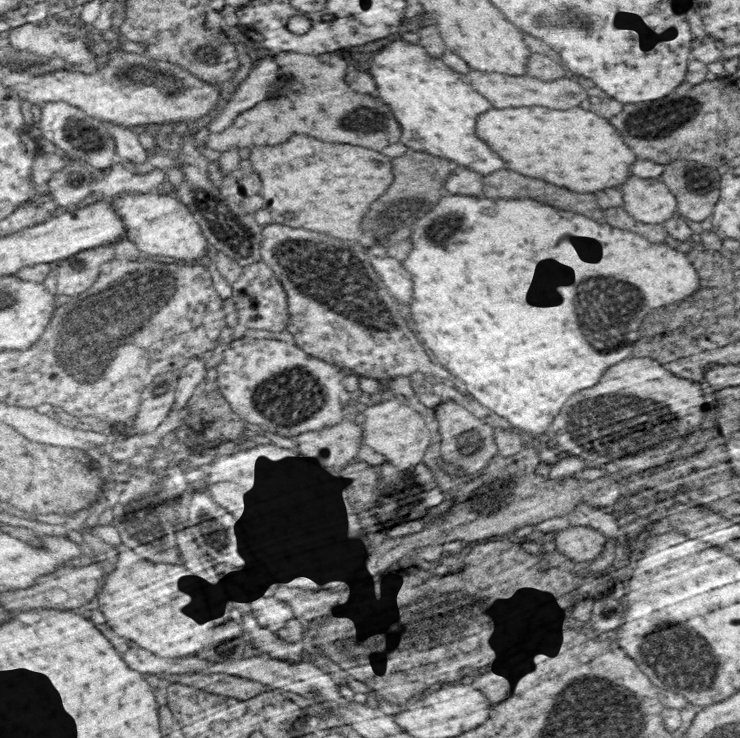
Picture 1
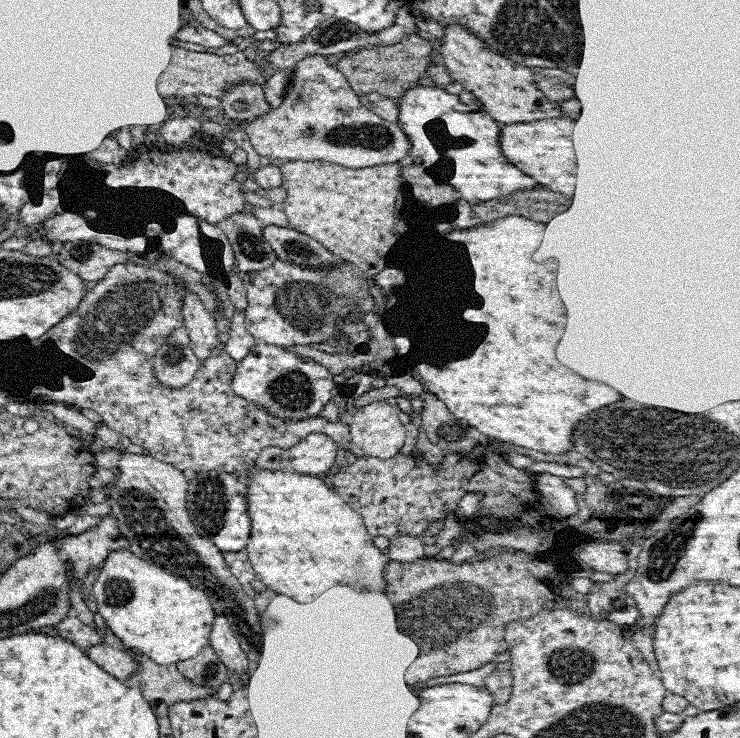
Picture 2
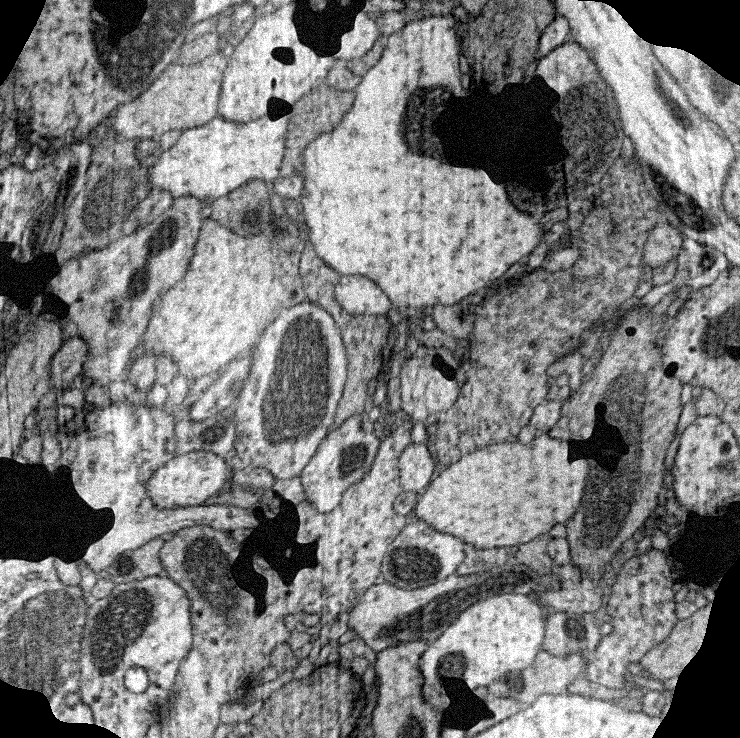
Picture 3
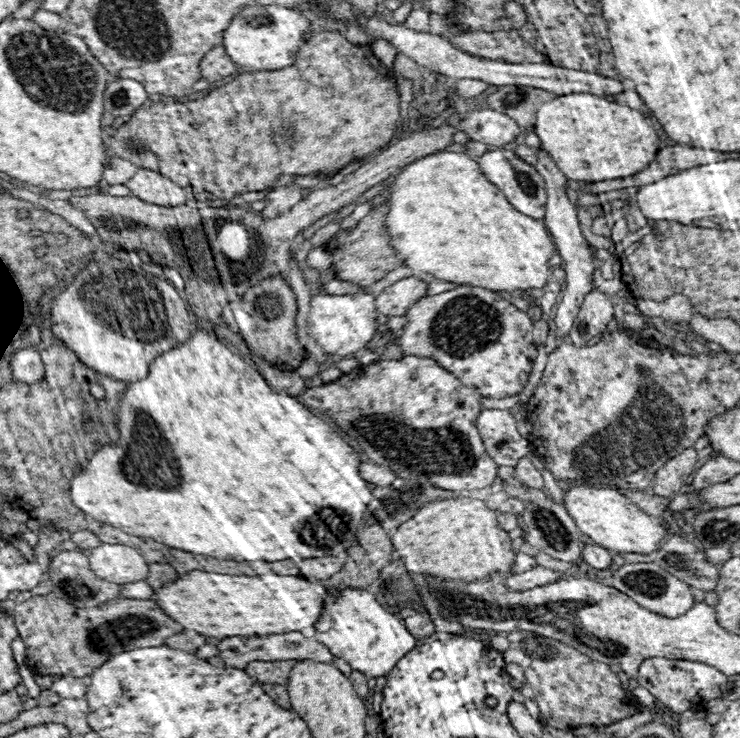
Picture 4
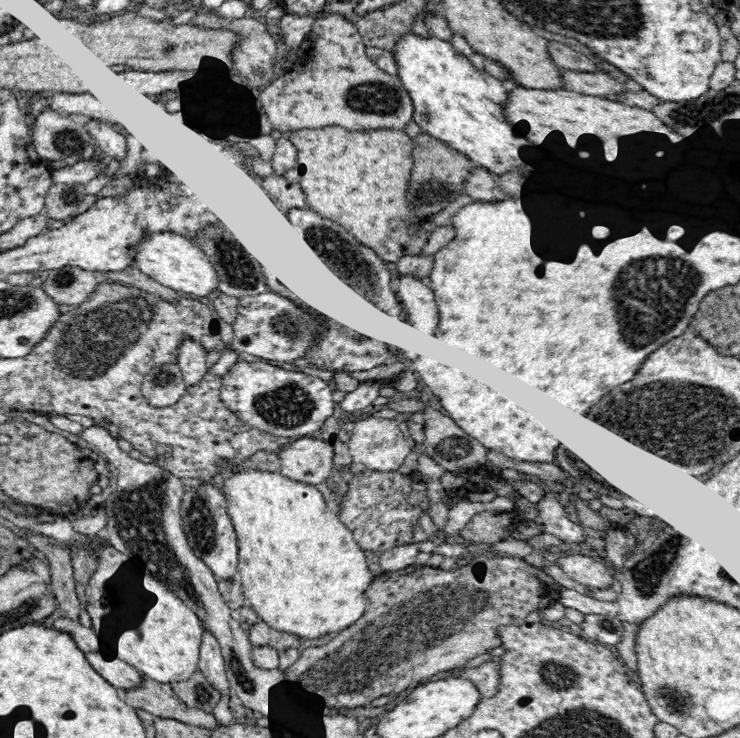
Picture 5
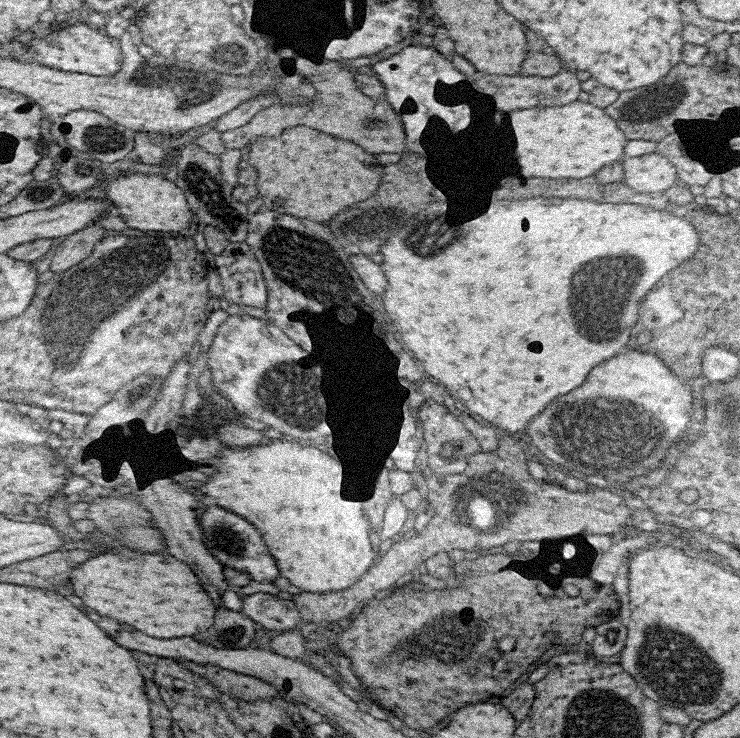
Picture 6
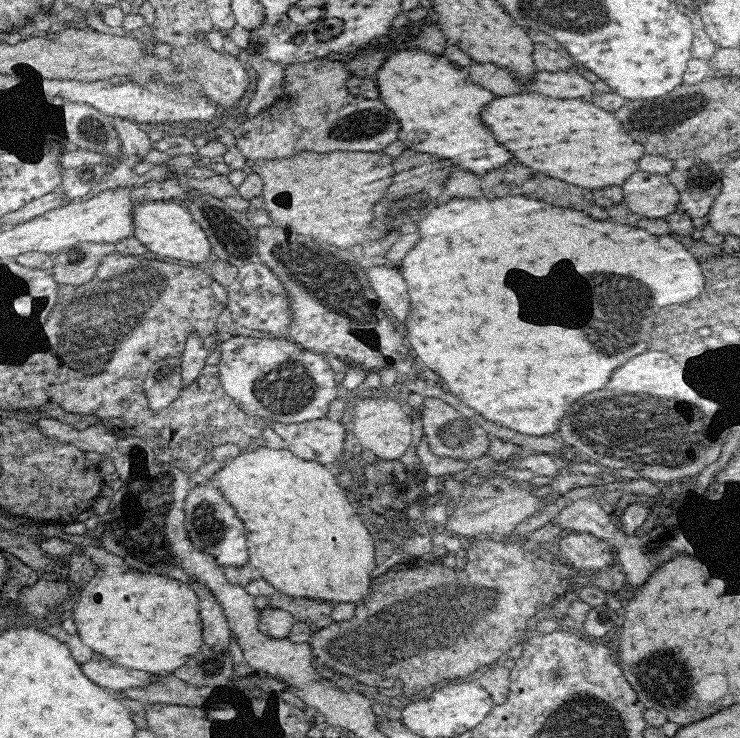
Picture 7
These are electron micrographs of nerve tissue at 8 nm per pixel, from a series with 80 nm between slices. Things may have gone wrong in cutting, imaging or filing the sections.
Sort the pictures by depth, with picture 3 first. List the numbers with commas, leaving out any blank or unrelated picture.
3, 2, 5, 7, 1, 6, 4

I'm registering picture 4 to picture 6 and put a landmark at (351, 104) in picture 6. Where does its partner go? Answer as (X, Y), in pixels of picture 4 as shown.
(422, 604)

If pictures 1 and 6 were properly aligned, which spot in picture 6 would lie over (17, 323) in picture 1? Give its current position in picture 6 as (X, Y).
(9, 299)

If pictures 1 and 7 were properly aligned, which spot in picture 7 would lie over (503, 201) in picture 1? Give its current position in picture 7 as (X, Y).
(498, 195)

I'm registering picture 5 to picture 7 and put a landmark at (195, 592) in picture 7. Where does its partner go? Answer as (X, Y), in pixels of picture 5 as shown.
(190, 607)

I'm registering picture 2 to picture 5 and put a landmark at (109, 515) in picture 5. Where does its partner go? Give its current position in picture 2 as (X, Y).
(111, 509)

